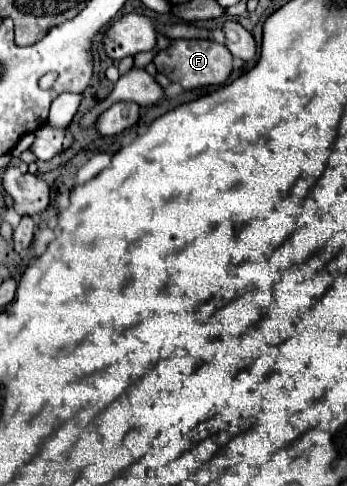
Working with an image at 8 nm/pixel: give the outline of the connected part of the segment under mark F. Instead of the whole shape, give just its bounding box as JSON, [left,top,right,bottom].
[154,39,232,89]

